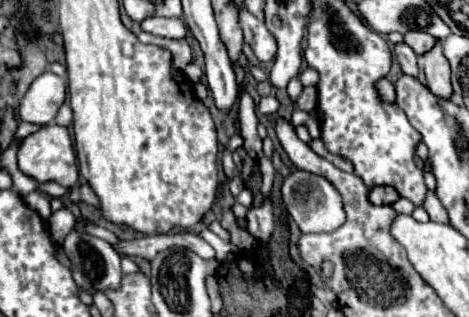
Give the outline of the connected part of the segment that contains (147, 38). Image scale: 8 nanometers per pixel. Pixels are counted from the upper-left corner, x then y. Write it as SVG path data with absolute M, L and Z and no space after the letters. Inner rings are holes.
M140 32L138 34L140 42L144 44L158 44L162 48L168 48L172 52L172 62L174 62L174 68L178 70L184 70L186 64L190 64L190 56L192 56L192 50L188 46L188 42L182 38L182 40L166 40L162 36L154 36L154 34L148 34L148 32Z

